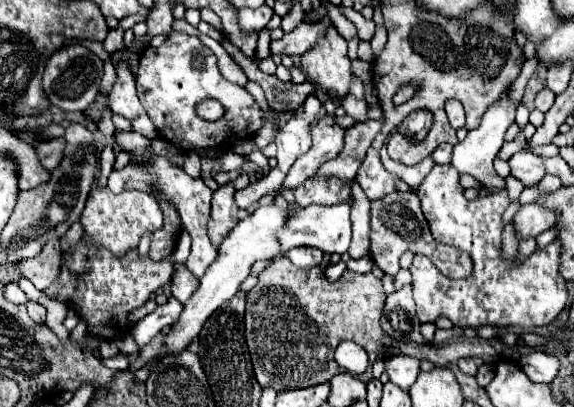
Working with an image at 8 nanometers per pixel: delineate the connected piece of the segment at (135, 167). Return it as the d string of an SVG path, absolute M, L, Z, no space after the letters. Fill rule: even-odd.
M154 156L154 160L144 162L144 164L134 164L130 162L128 166L124 166L122 170L112 170L110 178L108 178L108 188L112 192L122 192L122 190L142 190L146 194L152 194L160 200L166 200L170 204L176 206L180 218L182 218L182 226L188 230L188 234L192 236L192 252L188 256L186 268L196 276L202 278L204 270L214 262L214 258L218 256L218 248L210 242L208 236L208 220L210 220L210 200L212 200L212 190L204 184L202 178L192 178L186 174L184 168L172 164L168 158L164 156Z

